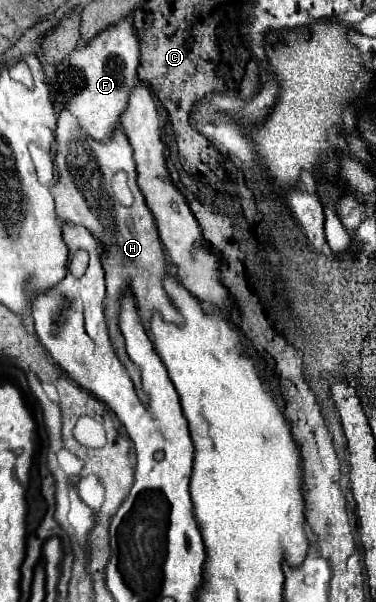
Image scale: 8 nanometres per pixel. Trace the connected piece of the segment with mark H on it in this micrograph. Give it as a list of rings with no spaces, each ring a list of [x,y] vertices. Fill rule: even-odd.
[[[65,107],[57,119],[55,167],[59,171],[59,181],[51,189],[53,189],[53,197],[55,197],[57,217],[67,223],[73,223],[73,225],[87,227],[105,245],[103,269],[105,269],[105,281],[107,281],[107,297],[105,297],[107,331],[109,331],[109,337],[111,337],[111,343],[115,347],[119,361],[125,365],[127,373],[131,375],[131,379],[145,403],[147,399],[141,393],[139,371],[127,359],[127,353],[123,347],[123,335],[119,335],[119,329],[117,329],[119,295],[123,293],[125,285],[129,283],[131,291],[135,295],[139,313],[143,315],[143,323],[149,323],[153,311],[159,311],[163,315],[163,319],[169,323],[181,323],[183,317],[175,311],[175,307],[171,305],[171,301],[161,285],[161,281],[167,273],[167,263],[165,263],[163,247],[161,247],[161,241],[157,235],[155,219],[145,203],[141,189],[137,187],[133,149],[121,127],[115,127],[115,131],[109,135],[107,141],[97,141],[91,135],[83,133],[81,127],[77,125],[77,119],[73,117],[73,113]],[[116,174],[127,181],[133,198],[135,195],[131,205],[122,204],[113,195],[111,183]]]

